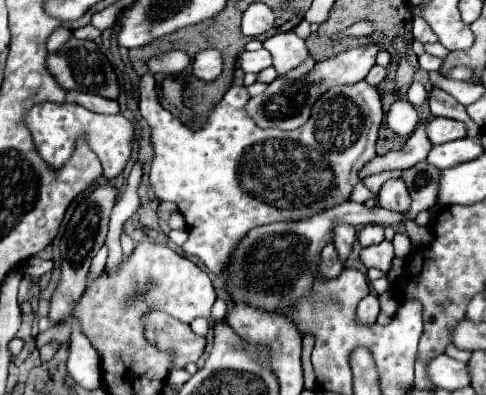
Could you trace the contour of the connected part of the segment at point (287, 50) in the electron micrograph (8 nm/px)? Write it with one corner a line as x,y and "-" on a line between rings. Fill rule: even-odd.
293,31
265,39
263,47
273,55
273,67
279,76
295,69
309,57
309,49
305,41

